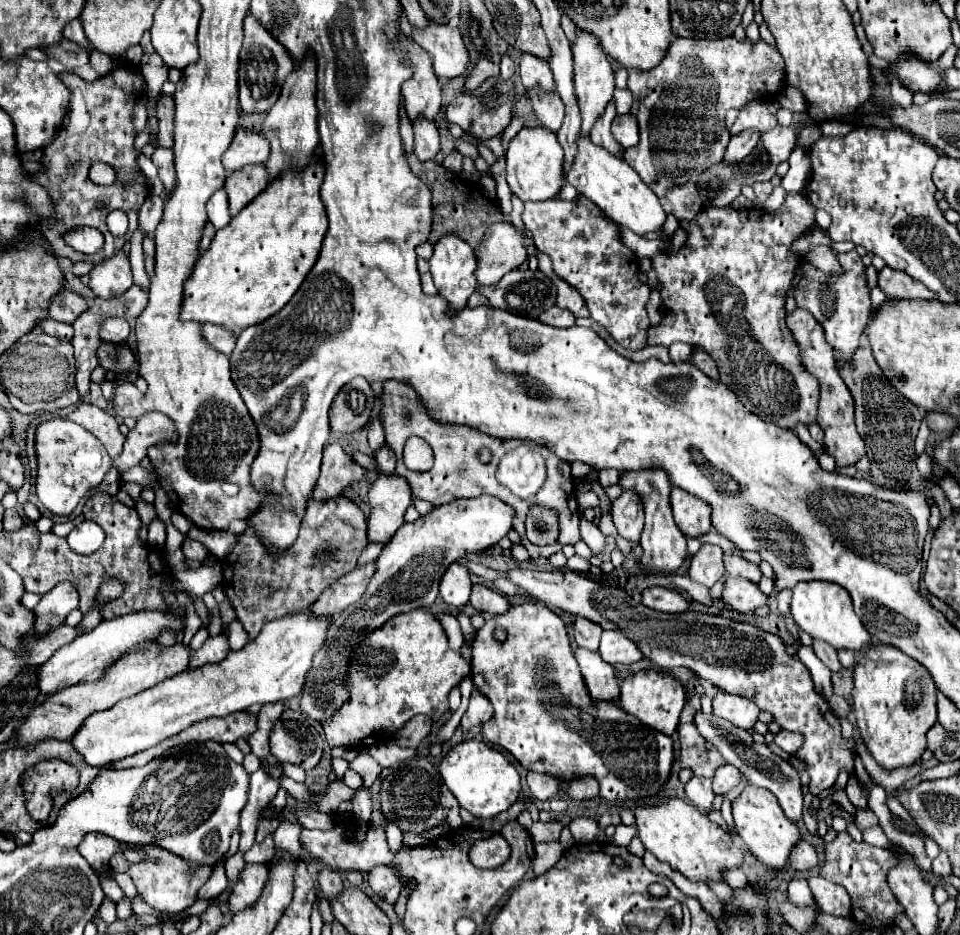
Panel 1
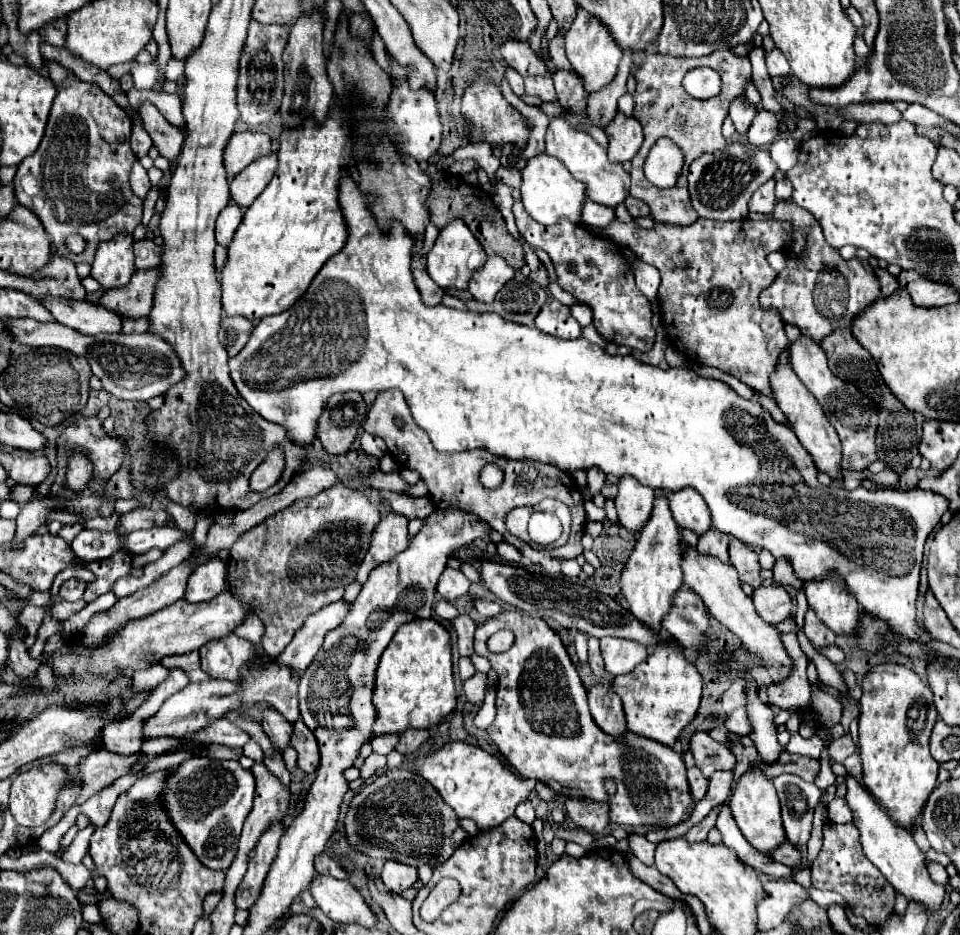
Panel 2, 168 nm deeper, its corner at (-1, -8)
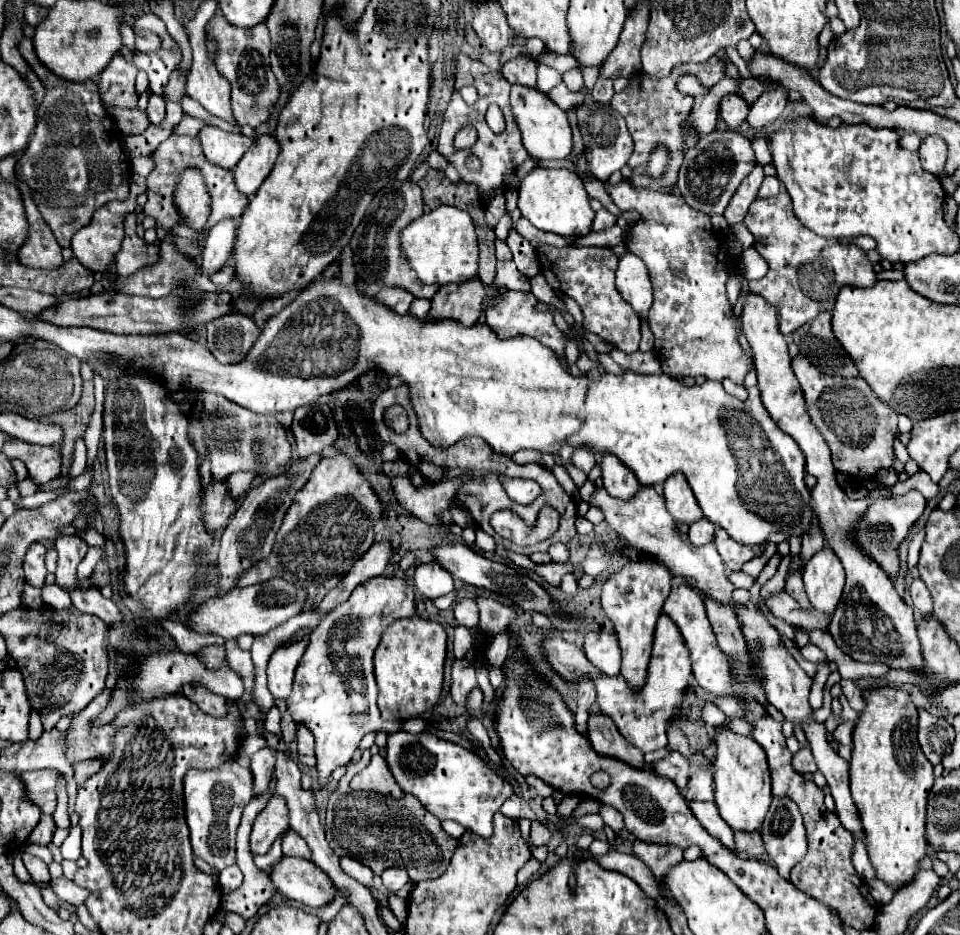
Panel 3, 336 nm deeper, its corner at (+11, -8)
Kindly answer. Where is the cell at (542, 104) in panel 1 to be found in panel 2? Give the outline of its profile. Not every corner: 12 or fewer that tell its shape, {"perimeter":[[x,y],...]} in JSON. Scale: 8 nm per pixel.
{"perimeter":[[550,74],[524,78],[526,94],[558,100]]}

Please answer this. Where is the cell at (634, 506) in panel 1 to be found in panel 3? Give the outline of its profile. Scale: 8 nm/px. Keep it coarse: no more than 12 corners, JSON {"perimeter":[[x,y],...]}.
{"perimeter":[[610,452],[602,454],[604,488],[622,500],[640,488],[634,472]]}

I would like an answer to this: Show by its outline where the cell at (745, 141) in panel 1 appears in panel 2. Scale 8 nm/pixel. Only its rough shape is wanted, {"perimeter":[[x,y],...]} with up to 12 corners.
{"perimeter":[[760,110],[746,134],[754,148],[768,148],[778,136],[774,112]]}

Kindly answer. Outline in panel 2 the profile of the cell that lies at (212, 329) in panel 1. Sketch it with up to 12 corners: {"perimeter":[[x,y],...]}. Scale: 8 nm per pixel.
{"perimeter":[[222,318],[218,338],[230,356],[244,348],[254,324]]}

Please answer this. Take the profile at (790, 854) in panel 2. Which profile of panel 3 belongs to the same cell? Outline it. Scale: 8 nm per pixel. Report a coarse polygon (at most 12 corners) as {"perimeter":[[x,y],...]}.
{"perimeter":[[734,832],[734,844],[750,858],[760,858],[760,832]]}

